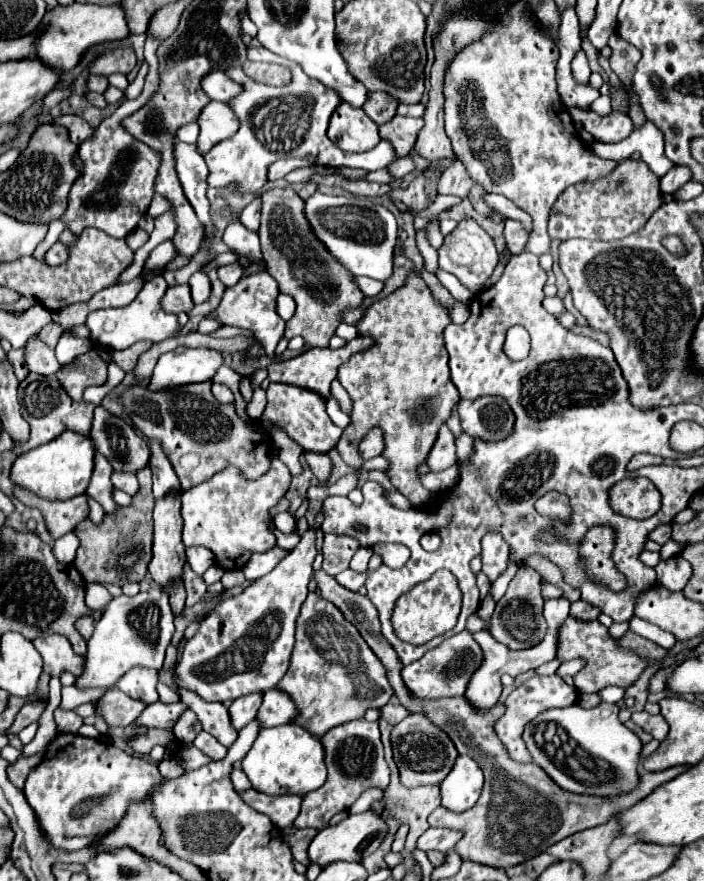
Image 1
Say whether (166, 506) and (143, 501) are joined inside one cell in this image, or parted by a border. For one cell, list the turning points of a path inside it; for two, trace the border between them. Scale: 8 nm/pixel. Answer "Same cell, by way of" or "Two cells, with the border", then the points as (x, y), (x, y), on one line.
Two cells, with the border (148, 573), (148, 566), (152, 559), (152, 546), (154, 539), (154, 519), (152, 514), (154, 511), (155, 499)

